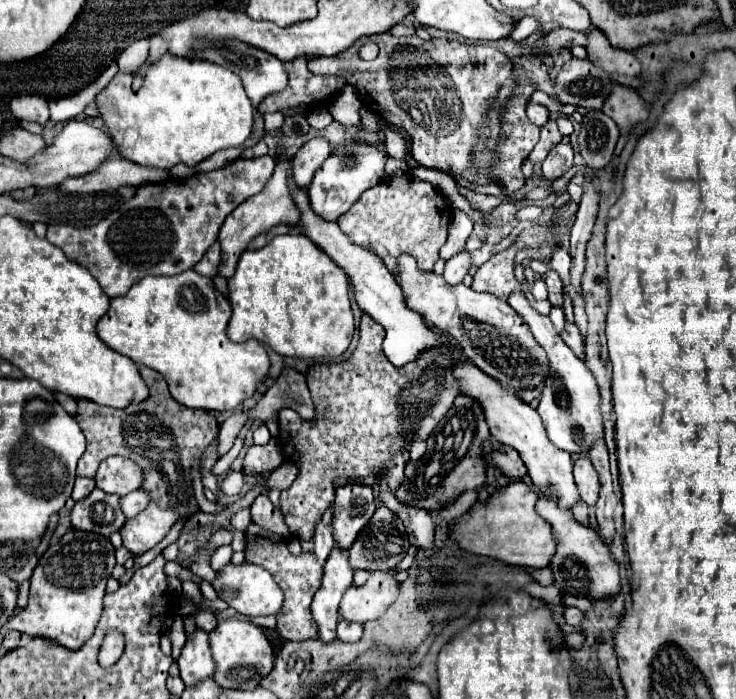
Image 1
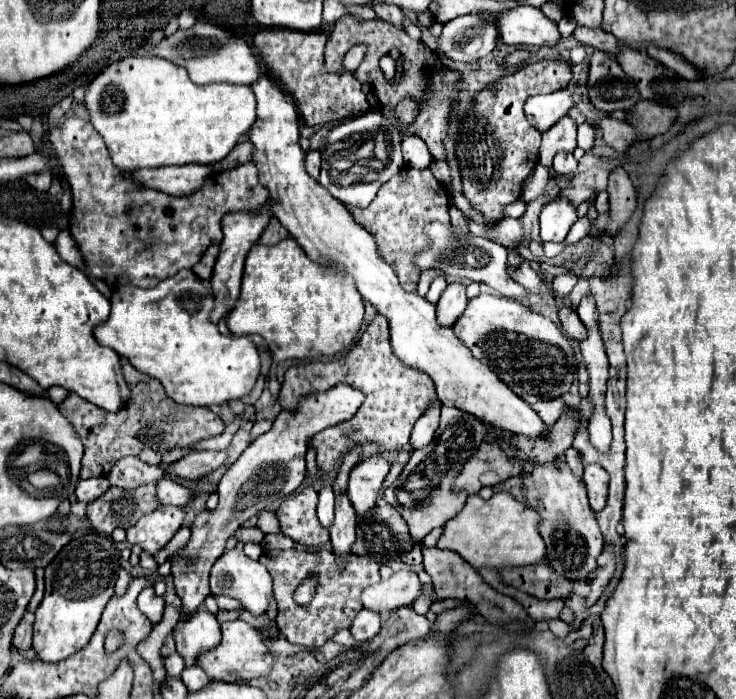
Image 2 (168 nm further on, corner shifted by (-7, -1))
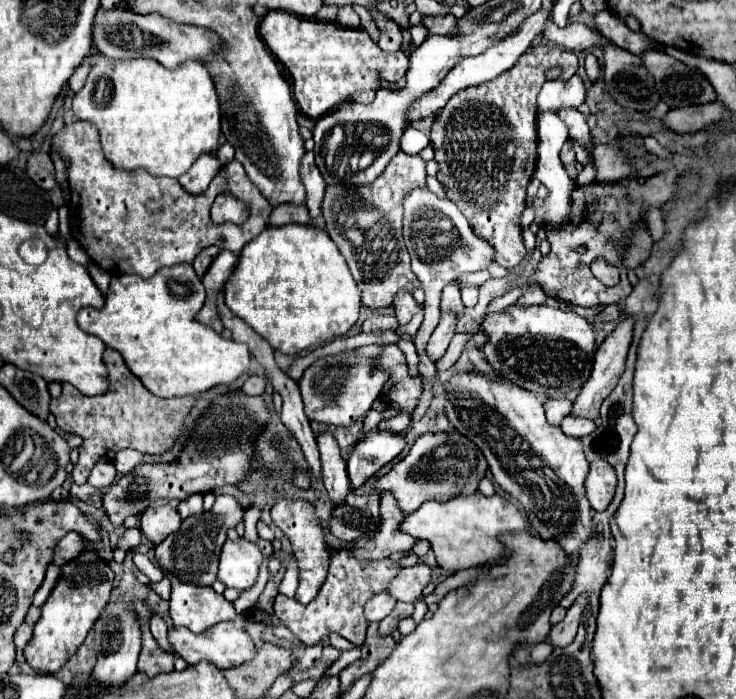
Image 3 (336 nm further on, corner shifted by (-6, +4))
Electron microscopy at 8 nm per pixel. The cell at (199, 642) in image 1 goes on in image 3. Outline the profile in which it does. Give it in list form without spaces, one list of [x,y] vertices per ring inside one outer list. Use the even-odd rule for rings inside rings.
[[[165,571],[165,575],[167,575],[167,577],[171,579],[171,583],[173,583],[171,601],[169,601],[169,615],[171,615],[175,627],[187,627],[189,631],[193,631],[193,633],[199,635],[199,633],[207,631],[209,627],[213,627],[213,625],[219,623],[219,621],[235,619],[235,617],[237,617],[233,605],[231,605],[223,595],[217,595],[211,587],[195,587],[195,585],[191,585],[191,583],[175,581],[175,577],[171,577],[171,573],[167,573],[167,571]]]

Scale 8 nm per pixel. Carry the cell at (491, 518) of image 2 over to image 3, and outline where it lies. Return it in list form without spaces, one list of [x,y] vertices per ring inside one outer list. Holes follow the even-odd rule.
[[[479,491],[471,497],[457,497],[447,503],[427,501],[403,521],[403,531],[417,539],[427,539],[443,569],[459,571],[475,565],[485,565],[509,555],[509,549],[499,541],[503,533],[525,531],[529,527],[525,515],[501,495],[485,497]]]

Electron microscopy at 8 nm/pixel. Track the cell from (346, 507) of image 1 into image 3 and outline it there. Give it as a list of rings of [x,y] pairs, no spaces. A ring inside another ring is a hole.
[[[377,429],[365,433],[347,459],[347,473],[353,489],[363,487],[367,479],[373,477],[381,467],[391,463],[403,451],[403,447],[403,435],[379,433]]]

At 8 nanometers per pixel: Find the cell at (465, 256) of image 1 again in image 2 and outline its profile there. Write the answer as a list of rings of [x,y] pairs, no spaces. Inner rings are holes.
[[[458,282],[448,284],[448,288],[444,290],[444,294],[440,296],[436,304],[436,318],[440,326],[452,328],[456,324],[456,318],[460,318],[460,314],[466,310],[466,304],[468,304],[466,286]]]

